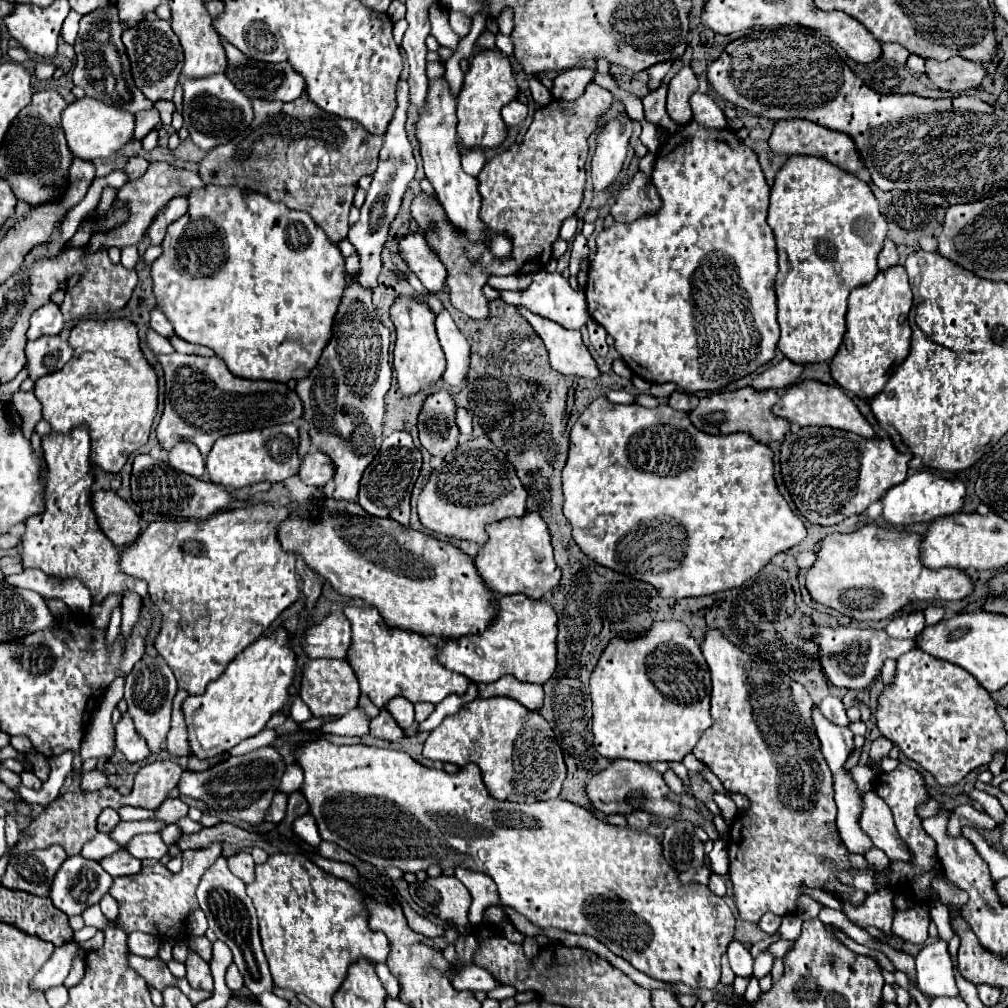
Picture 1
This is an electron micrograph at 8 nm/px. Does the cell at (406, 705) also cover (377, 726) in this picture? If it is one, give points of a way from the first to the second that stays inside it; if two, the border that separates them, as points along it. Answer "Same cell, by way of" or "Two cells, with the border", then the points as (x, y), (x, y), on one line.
Two cells, with the border (386, 707), (386, 710), (392, 714), (398, 726), (404, 731)

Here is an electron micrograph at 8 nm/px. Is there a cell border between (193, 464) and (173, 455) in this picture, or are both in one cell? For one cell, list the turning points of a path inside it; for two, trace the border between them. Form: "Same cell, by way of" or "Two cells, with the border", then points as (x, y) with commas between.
Same cell, by way of (185, 458)

